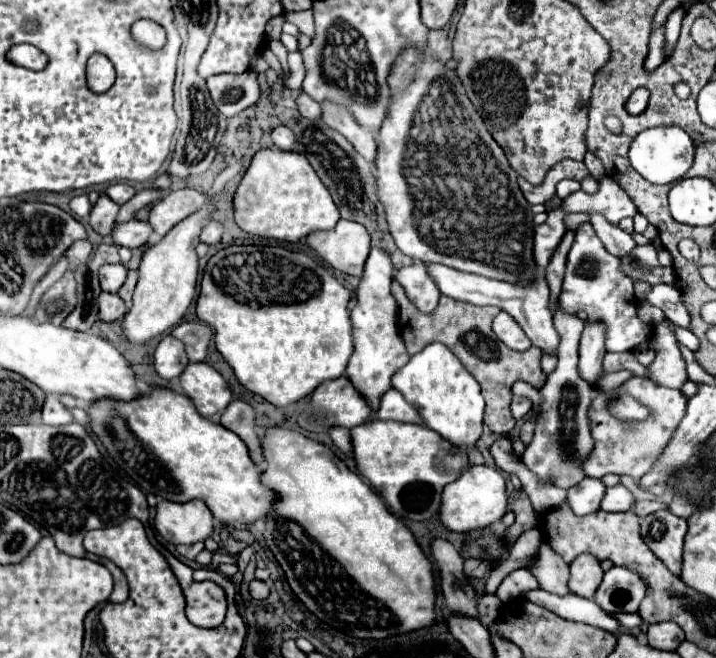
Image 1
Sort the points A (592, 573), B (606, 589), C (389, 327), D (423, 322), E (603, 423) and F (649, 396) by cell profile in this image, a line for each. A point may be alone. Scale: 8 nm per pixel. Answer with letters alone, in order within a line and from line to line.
A
B
C
D
E F

